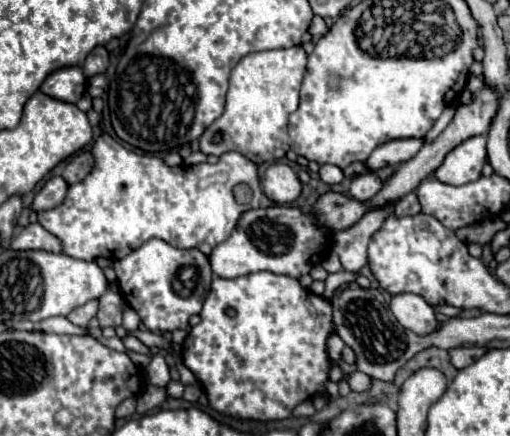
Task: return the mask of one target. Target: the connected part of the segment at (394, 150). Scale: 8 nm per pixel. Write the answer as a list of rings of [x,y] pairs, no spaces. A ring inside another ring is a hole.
[[[401,138],[401,140],[391,140],[383,146],[379,146],[369,158],[367,158],[367,168],[369,170],[379,170],[385,166],[397,166],[405,162],[407,158],[413,158],[421,146],[425,144],[423,138]]]

